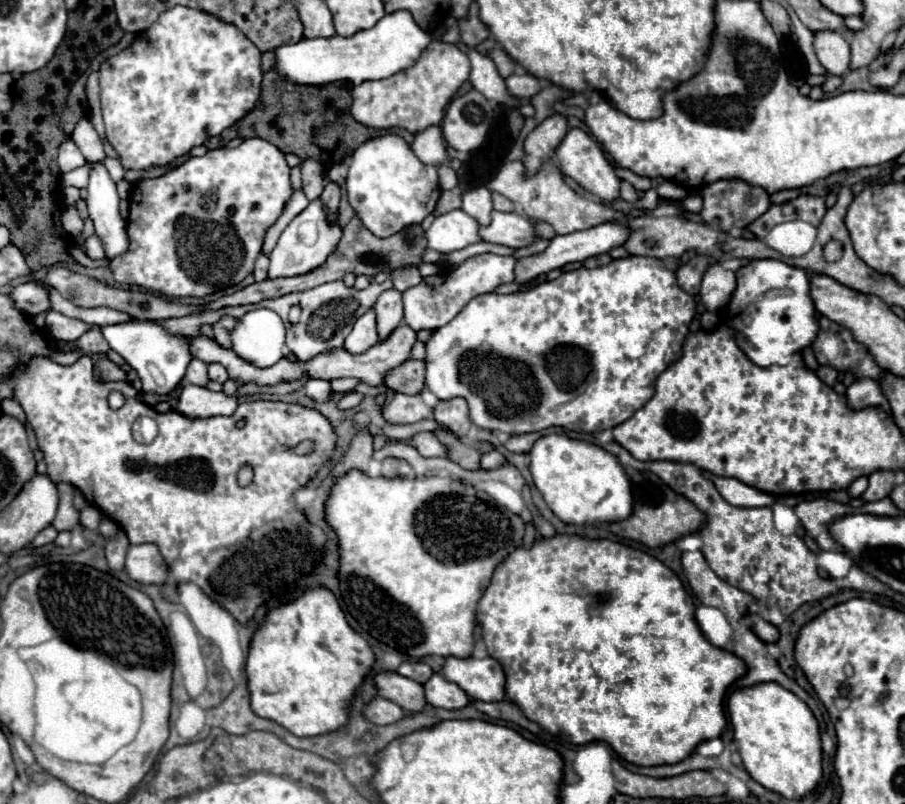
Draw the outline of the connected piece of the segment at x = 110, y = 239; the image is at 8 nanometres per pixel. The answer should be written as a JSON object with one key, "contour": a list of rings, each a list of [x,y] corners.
{"contour":[[[97,163],[89,179],[87,209],[95,223],[95,235],[101,239],[105,255],[109,259],[129,251],[127,221],[119,213],[119,195],[103,163]]]}

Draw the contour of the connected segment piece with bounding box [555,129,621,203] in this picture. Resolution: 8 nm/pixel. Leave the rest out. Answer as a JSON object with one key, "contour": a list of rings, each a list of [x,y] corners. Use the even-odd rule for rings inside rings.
{"contour":[[[569,129],[565,139],[561,141],[561,145],[555,151],[555,157],[559,159],[559,169],[571,177],[575,183],[579,183],[585,191],[591,191],[595,195],[599,195],[603,201],[611,203],[619,197],[619,189],[621,189],[621,179],[615,173],[615,167],[607,161],[605,153],[601,151],[599,143],[595,139],[591,139],[583,129]]]}

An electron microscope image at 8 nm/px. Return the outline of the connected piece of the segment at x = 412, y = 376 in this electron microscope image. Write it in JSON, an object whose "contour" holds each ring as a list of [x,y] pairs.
{"contour":[[[409,359],[385,377],[385,385],[395,393],[417,395],[425,389],[425,361]]]}

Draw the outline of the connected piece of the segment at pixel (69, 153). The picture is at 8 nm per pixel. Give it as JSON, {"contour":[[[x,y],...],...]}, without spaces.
{"contour":[[[69,139],[65,141],[61,147],[59,147],[59,159],[57,159],[61,171],[71,171],[71,169],[77,169],[81,165],[85,165],[85,157],[81,155],[81,151],[77,149],[77,145]]]}

